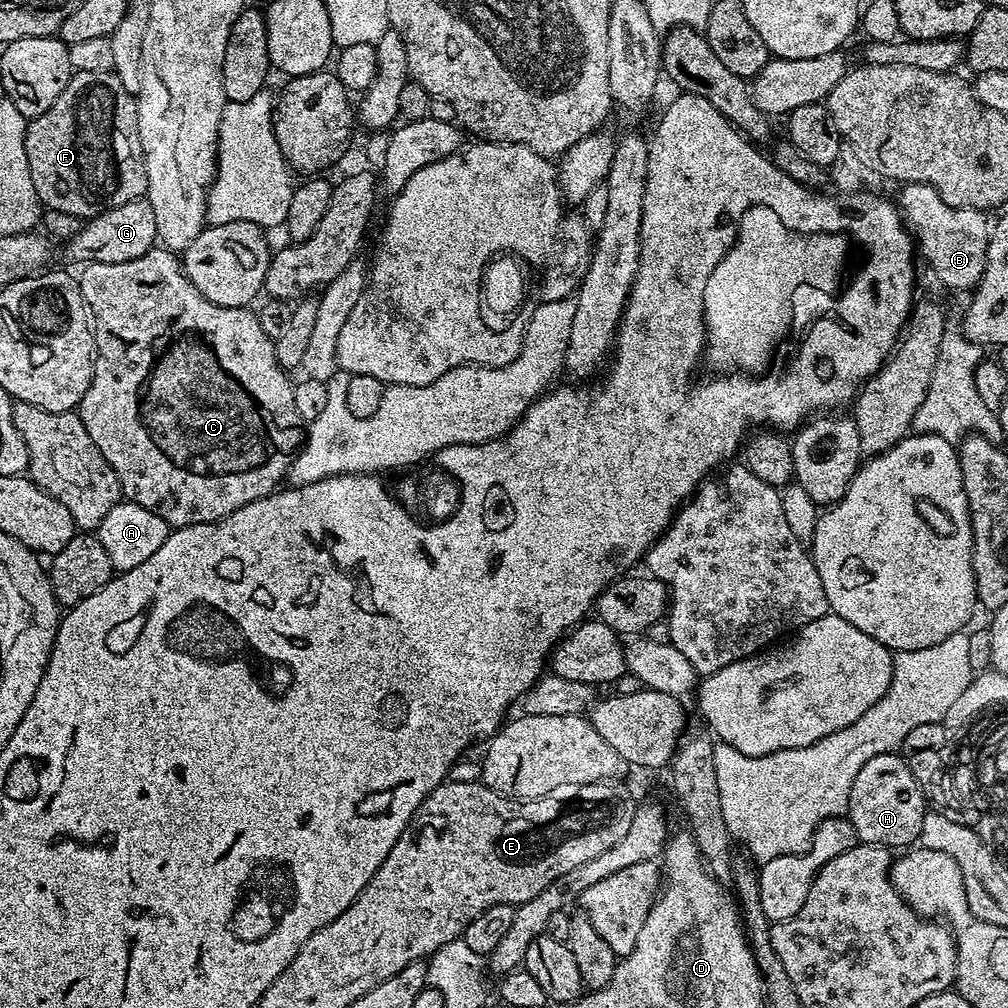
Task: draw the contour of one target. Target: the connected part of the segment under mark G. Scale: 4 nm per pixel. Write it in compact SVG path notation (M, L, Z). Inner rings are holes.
M147 198L131 200L122 206L114 206L102 214L85 219L84 224L68 240L68 256L79 262L113 264L130 262L130 258L142 258L157 243L154 226L154 210L150 210Z

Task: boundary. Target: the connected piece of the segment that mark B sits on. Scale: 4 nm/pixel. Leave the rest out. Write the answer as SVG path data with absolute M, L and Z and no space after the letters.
M906 184L899 189L898 207L901 217L910 229L915 247L924 255L932 272L948 288L967 293L975 289L984 273L984 258L988 255L990 220L979 208L955 208L925 184Z

